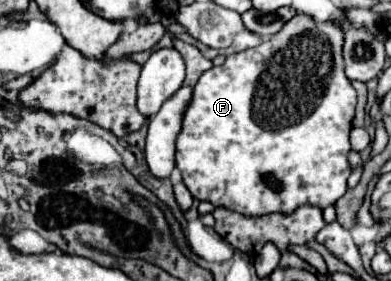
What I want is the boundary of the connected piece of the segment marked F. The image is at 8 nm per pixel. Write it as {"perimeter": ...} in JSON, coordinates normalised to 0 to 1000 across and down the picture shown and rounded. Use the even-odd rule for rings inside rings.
{"perimeter":[[[754,57],[744,64],[714,121],[703,121],[693,142],[668,149],[657,171],[637,171],[606,192],[581,199],[570,235],[545,235],[529,249],[504,306],[494,313],[494,349],[478,370],[468,399],[468,448],[453,484],[453,598],[468,619],[468,655],[488,683],[488,698],[509,719],[540,719],[545,733],[570,733],[581,747],[601,747],[611,762],[632,769],[673,769],[673,762],[749,762],[765,733],[795,726],[831,747],[836,733],[852,733],[882,683],[887,683],[887,633],[898,619],[898,584],[887,569],[887,548],[898,541],[893,520],[893,463],[898,427],[908,413],[908,320],[893,292],[893,278],[877,256],[877,206],[872,206],[872,164],[877,164],[877,114],[872,93],[857,78],[806,78],[790,57]]]}

